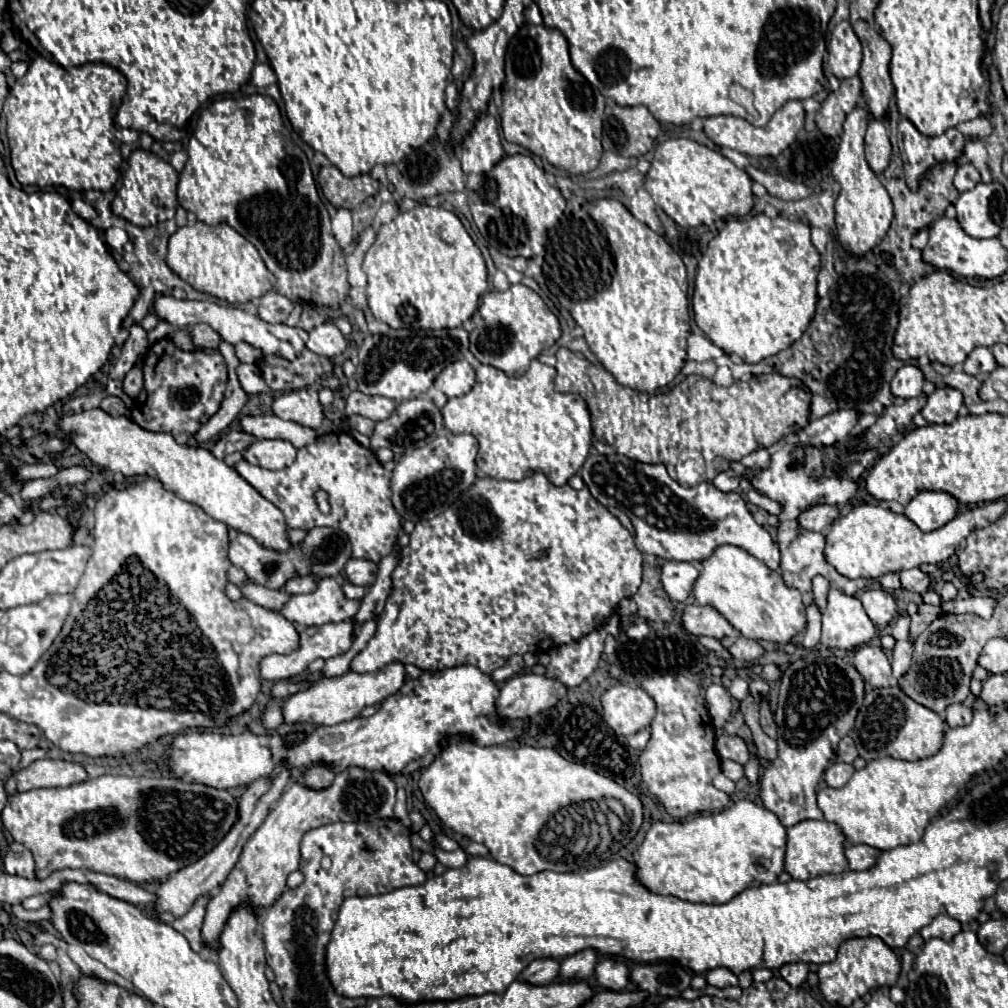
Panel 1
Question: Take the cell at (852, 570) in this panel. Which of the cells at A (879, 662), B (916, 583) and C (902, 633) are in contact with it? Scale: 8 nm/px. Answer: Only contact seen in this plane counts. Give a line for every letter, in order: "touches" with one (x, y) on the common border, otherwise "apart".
A: apart
B: touches (908, 568)
C: apart

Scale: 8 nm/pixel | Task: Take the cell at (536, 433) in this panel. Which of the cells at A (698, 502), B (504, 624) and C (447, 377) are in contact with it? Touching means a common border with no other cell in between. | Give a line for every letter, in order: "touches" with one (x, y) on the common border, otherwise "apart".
A: touches (584, 462)
B: touches (551, 481)
C: touches (474, 382)

